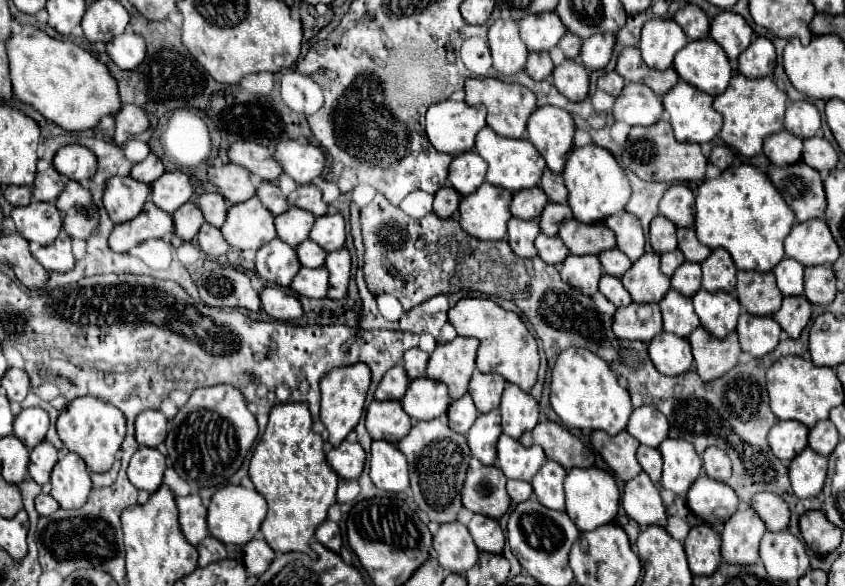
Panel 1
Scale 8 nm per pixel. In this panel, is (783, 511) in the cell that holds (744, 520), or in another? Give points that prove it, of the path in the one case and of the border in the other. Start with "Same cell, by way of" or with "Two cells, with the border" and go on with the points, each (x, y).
Two cells, with the border (748, 506), (749, 508), (752, 508), (760, 516), (760, 519), (762, 519), (762, 521), (764, 521), (767, 530)

